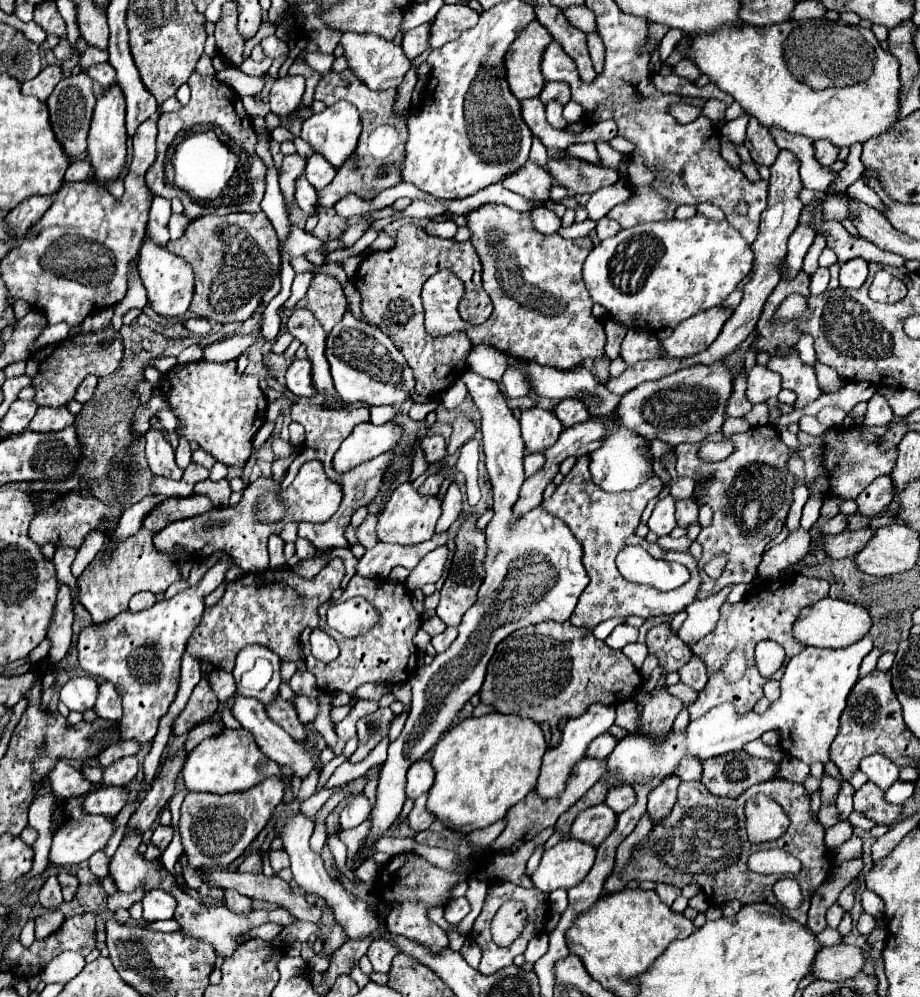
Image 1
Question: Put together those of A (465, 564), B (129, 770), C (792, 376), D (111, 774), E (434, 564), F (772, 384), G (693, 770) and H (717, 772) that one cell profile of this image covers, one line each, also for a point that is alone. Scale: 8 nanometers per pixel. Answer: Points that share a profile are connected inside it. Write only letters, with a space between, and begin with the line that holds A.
A
B D
C
E
F
G
H

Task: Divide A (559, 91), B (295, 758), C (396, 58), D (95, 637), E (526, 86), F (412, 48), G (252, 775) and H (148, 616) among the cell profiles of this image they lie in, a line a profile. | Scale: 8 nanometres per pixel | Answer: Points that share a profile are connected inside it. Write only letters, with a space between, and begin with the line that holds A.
A
B
C
D H
E
F
G

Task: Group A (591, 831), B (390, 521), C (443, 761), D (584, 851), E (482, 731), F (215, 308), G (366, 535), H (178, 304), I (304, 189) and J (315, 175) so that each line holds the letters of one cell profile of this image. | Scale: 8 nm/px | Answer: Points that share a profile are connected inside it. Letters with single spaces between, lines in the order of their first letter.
A
B
C E
D
F
G
H
I
J

